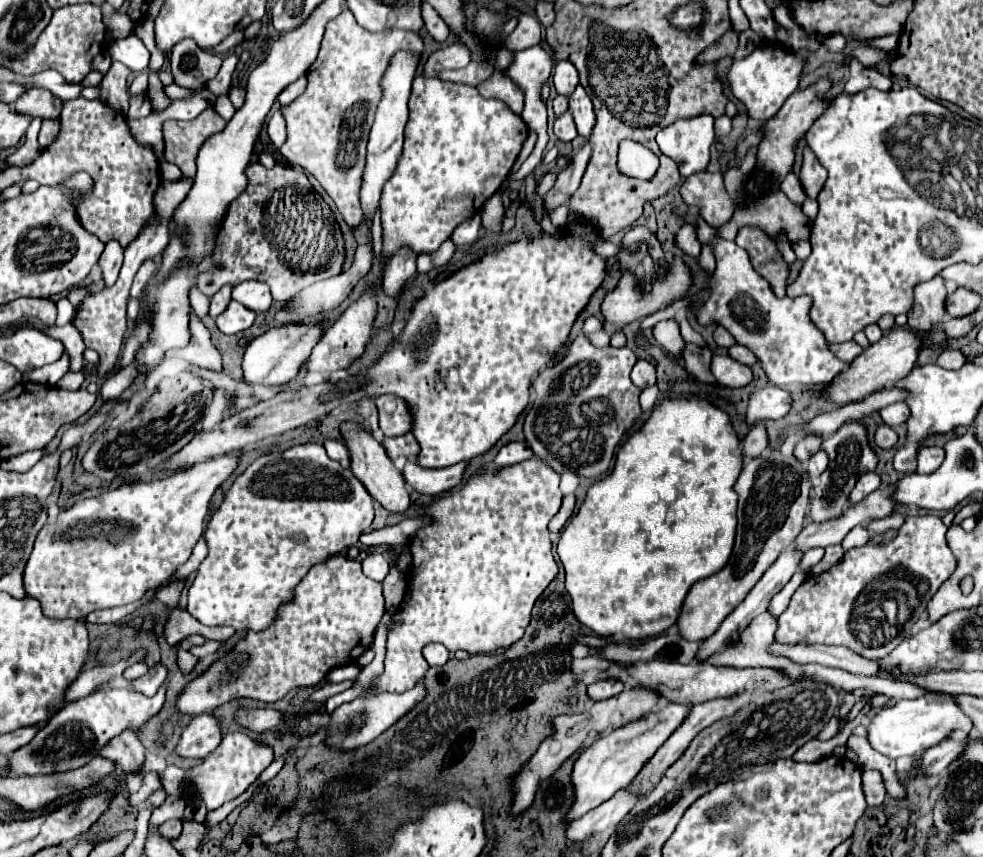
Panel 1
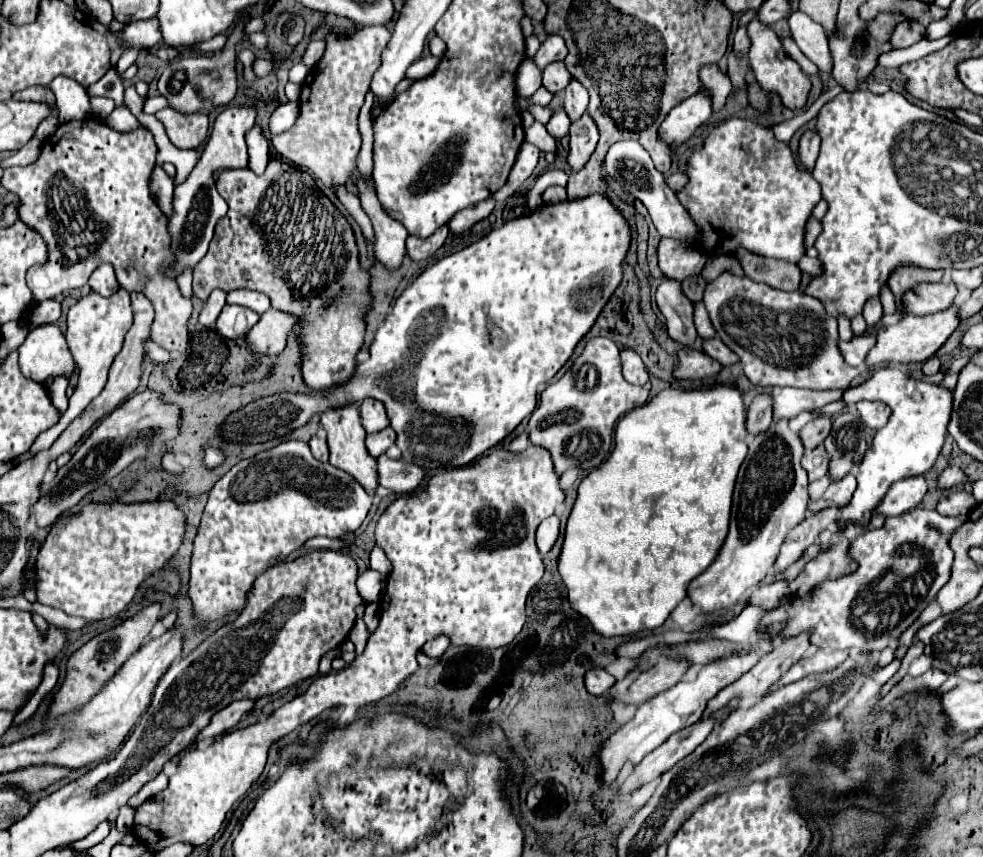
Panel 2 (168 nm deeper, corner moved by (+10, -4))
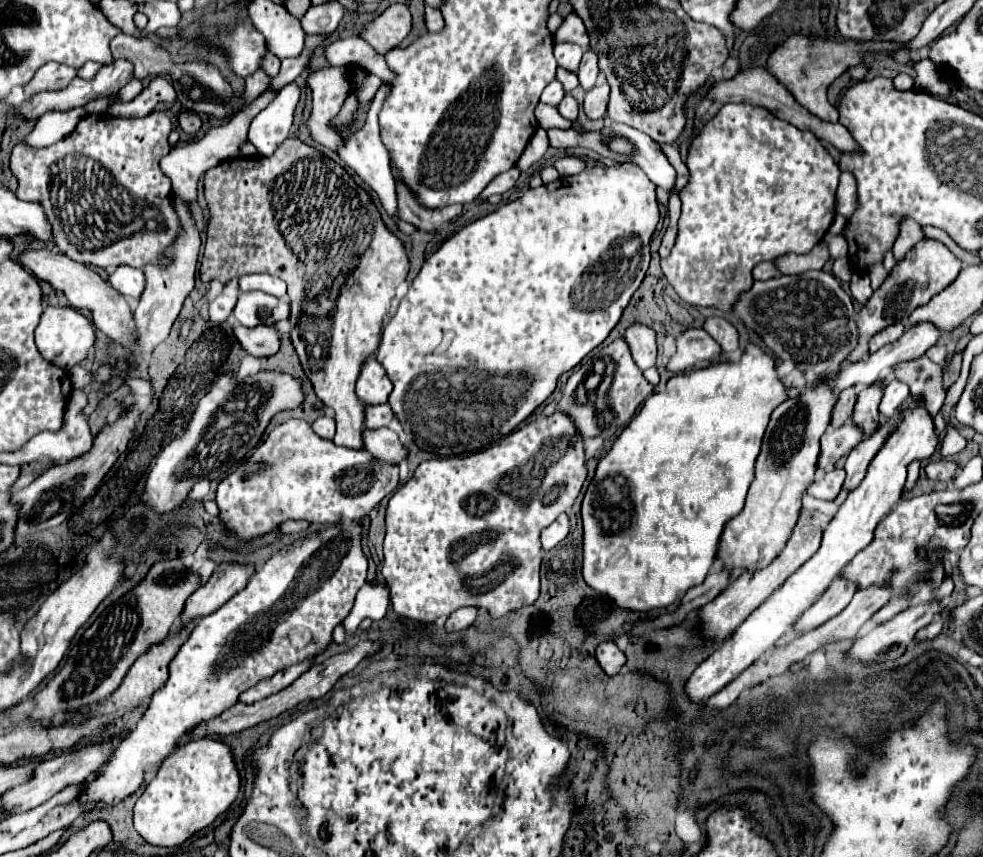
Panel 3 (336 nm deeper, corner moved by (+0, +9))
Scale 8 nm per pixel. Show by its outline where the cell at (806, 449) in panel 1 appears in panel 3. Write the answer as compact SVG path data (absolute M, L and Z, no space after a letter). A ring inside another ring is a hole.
M850 387L850 389L844 389L840 395L838 395L838 401L832 409L832 419L830 419L830 427L838 429L844 425L844 421L848 419L848 415L852 415L852 403L856 403L856 391Z

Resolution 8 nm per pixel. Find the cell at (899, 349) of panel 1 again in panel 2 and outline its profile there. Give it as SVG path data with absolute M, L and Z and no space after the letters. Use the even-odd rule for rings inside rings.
M950 306L946 312L936 312L930 316L914 316L906 314L900 318L896 324L888 328L880 328L878 332L878 342L876 346L868 352L866 364L876 366L876 364L908 364L908 362L924 362L930 356L934 356L940 346L952 336L952 332L958 328L960 316L958 316L958 306Z

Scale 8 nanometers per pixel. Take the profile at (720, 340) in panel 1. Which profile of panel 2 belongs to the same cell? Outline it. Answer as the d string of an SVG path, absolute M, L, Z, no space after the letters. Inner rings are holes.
M696 302L694 304L694 326L696 326L696 332L700 338L712 338L716 336L714 328L712 328L712 322L708 318L708 312L704 308L702 302Z

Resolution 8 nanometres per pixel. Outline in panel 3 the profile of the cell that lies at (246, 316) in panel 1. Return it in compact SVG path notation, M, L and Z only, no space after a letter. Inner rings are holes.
M262 291L240 293L238 303L234 307L234 319L244 327L254 327L260 323L280 323L288 319L290 305L288 301L276 299Z

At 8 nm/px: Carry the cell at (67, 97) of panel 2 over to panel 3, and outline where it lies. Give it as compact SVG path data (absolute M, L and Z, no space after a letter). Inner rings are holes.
M88 61L88 63L84 63L84 65L78 69L78 77L80 77L80 79L86 79L86 81L90 81L90 79L94 79L94 75L98 73L98 69L100 69L100 67L102 67L100 63Z

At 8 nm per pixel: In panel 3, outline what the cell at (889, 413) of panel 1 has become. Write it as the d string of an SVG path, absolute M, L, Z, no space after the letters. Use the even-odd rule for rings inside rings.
M890 381L884 387L884 395L880 401L880 413L890 419L892 415L896 415L896 409L900 409L900 405L908 399L908 395L910 395L908 385L904 385L900 381Z

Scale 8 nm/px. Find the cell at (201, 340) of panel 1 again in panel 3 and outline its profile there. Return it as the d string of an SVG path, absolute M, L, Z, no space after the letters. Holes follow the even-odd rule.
M154 111L142 119L118 119L108 113L86 115L76 129L58 143L44 149L28 149L18 143L12 151L10 169L18 179L18 197L42 205L52 227L52 241L66 257L102 267L108 273L118 265L164 267L170 263L166 251L182 231L180 217L172 205L170 179L160 171L160 159L168 155L168 135L172 123L164 111Z

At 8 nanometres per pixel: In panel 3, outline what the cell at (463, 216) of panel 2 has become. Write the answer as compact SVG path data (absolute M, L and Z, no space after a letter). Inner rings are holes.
M512 167L512 171L506 171L504 175L498 175L498 177L496 177L496 179L492 179L492 183L490 183L482 193L480 193L480 199L482 199L482 201L486 201L490 195L506 193L508 189L512 189L512 187L514 187L514 183L516 183L518 175L520 175L520 171L518 171L516 167Z

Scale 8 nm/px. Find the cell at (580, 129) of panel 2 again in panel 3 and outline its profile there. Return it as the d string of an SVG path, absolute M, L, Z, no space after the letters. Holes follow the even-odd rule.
M600 73L596 87L592 91L588 91L584 97L584 113L588 119L604 119L606 117L608 95L610 95L610 87L608 87L604 75Z

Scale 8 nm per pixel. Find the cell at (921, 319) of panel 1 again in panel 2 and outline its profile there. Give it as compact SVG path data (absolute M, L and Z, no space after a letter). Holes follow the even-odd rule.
M912 264L904 266L904 268L896 268L892 274L890 274L890 280L888 280L888 286L890 290L894 292L896 300L906 292L910 290L912 286L920 284L920 282L940 282L944 276L944 270L930 270L930 268L914 268Z

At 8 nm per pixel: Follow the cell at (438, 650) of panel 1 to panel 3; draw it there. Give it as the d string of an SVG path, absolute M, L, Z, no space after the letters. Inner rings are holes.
M464 607L460 611L454 611L448 617L448 621L444 623L444 629L448 633L452 633L452 631L464 631L464 629L468 629L472 625L474 619L476 619L476 607Z

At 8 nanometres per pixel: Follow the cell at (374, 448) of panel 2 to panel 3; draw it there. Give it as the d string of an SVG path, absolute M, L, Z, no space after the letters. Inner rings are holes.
M376 405L376 407L366 407L366 427L368 429L380 429L388 427L388 423L394 419L394 411L390 405Z

